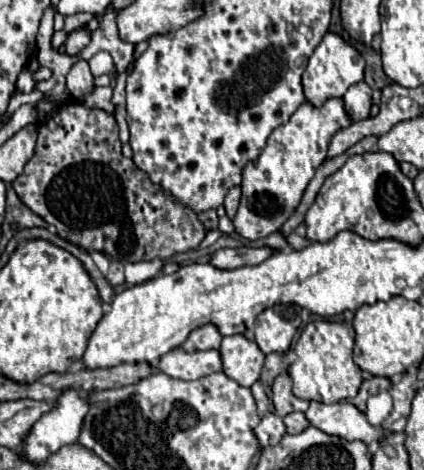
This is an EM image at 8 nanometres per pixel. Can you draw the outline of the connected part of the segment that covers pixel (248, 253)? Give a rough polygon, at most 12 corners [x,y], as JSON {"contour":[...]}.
{"contour":[[271,247],[219,249],[211,263],[219,269],[259,265]]}

